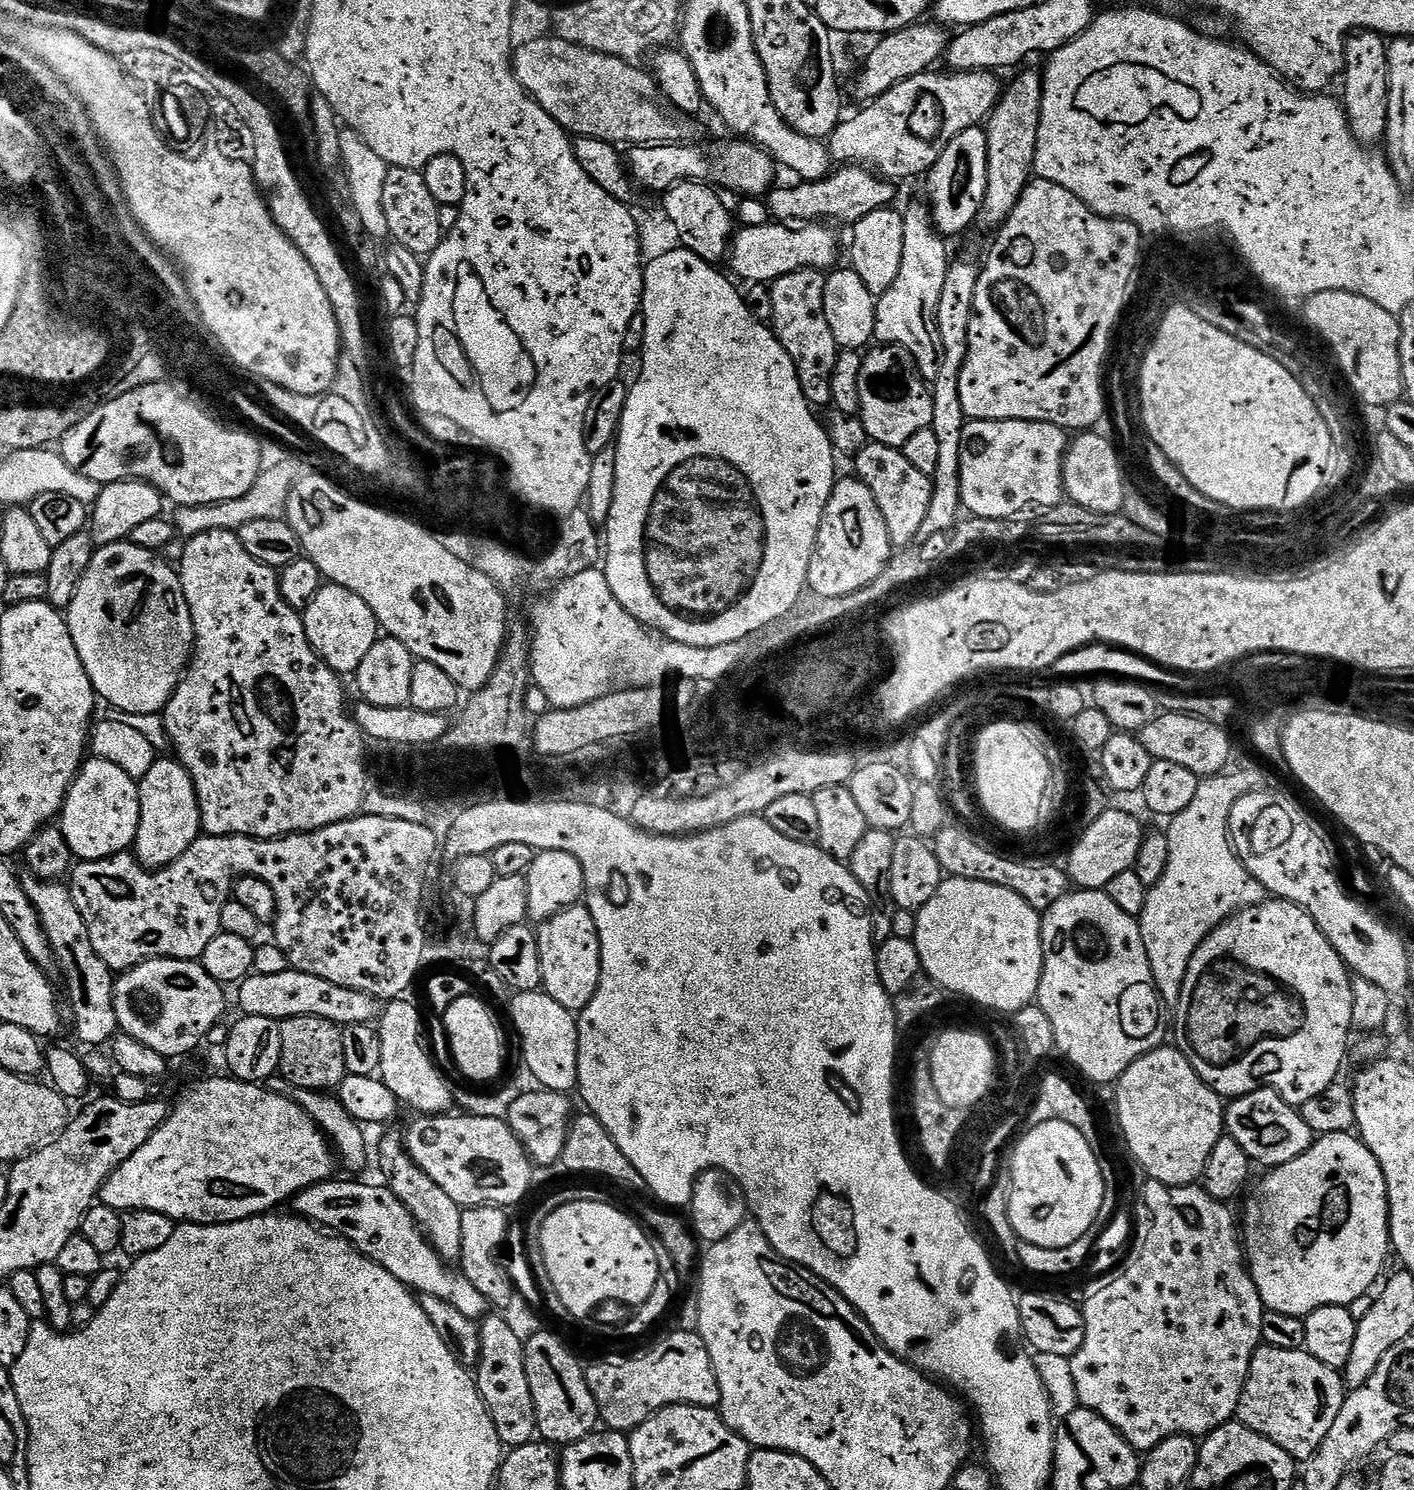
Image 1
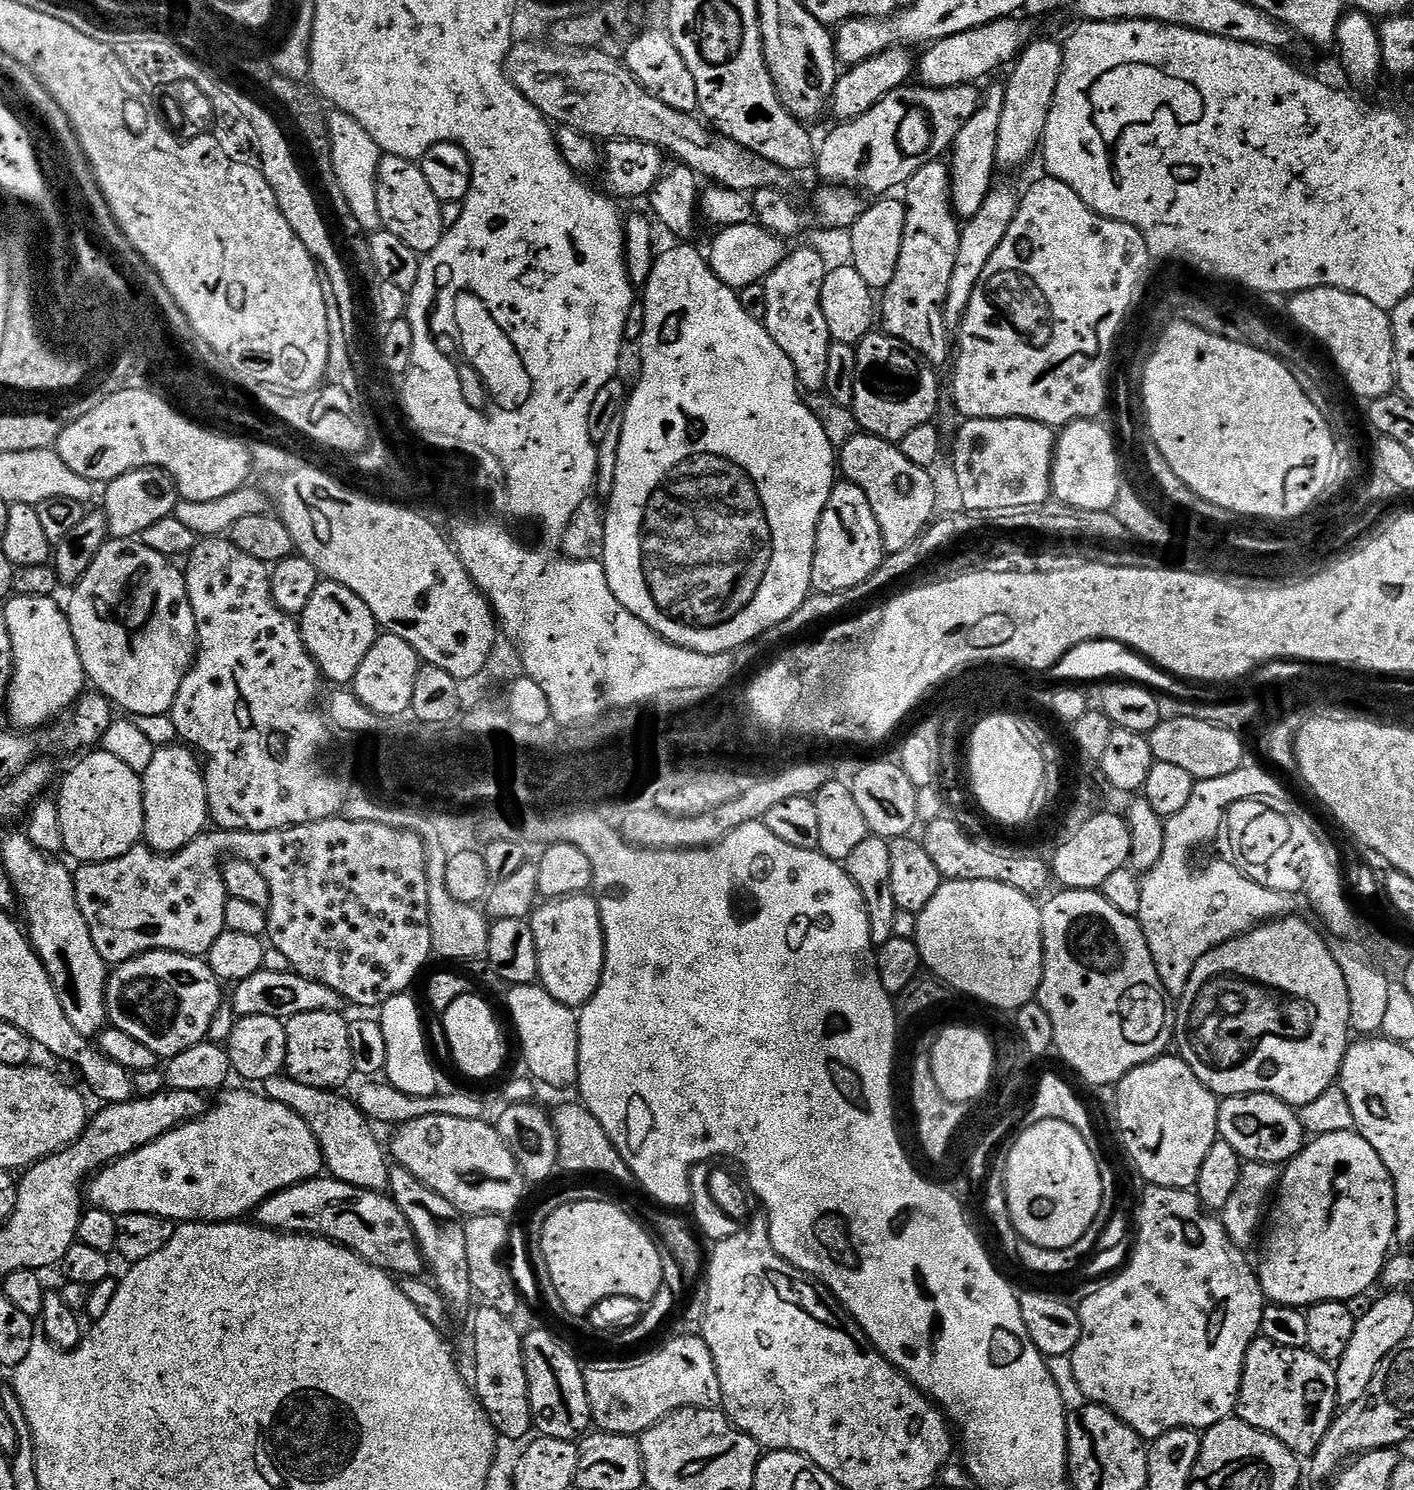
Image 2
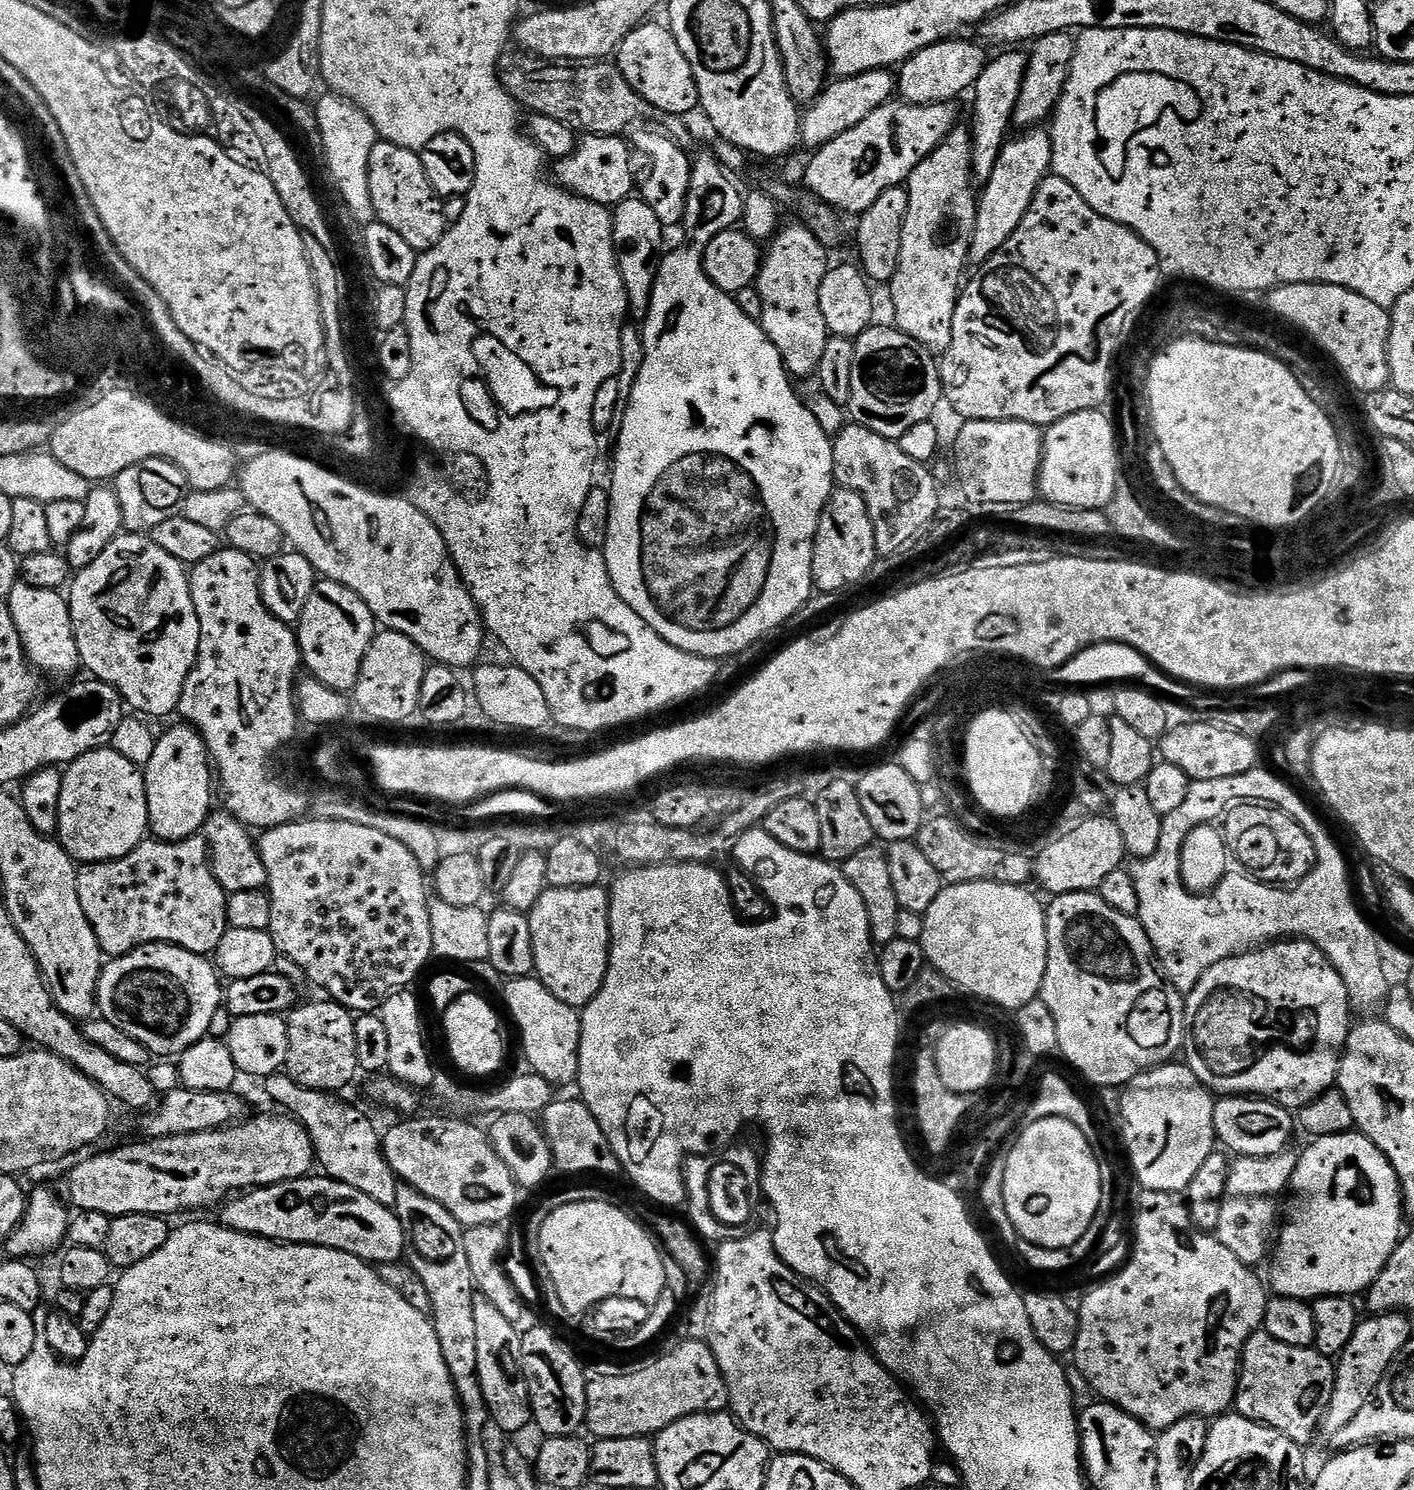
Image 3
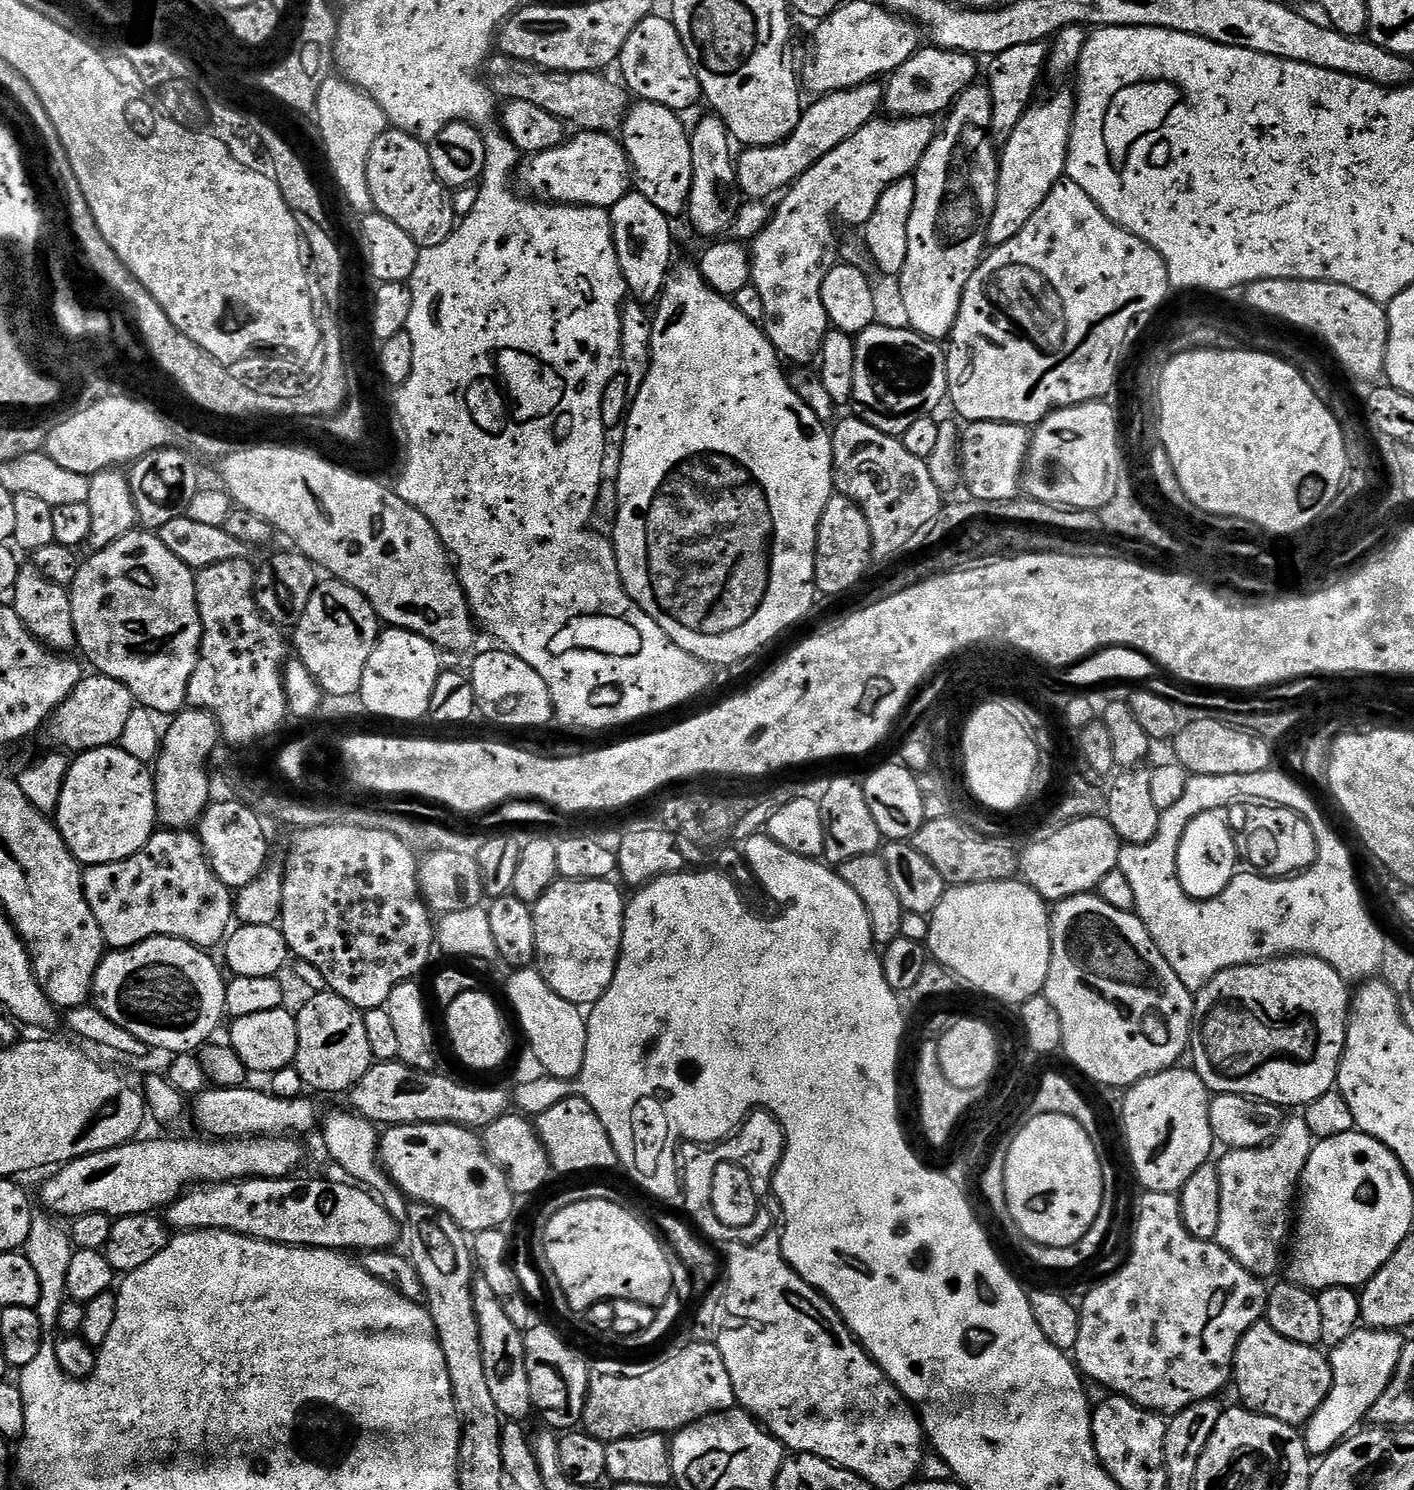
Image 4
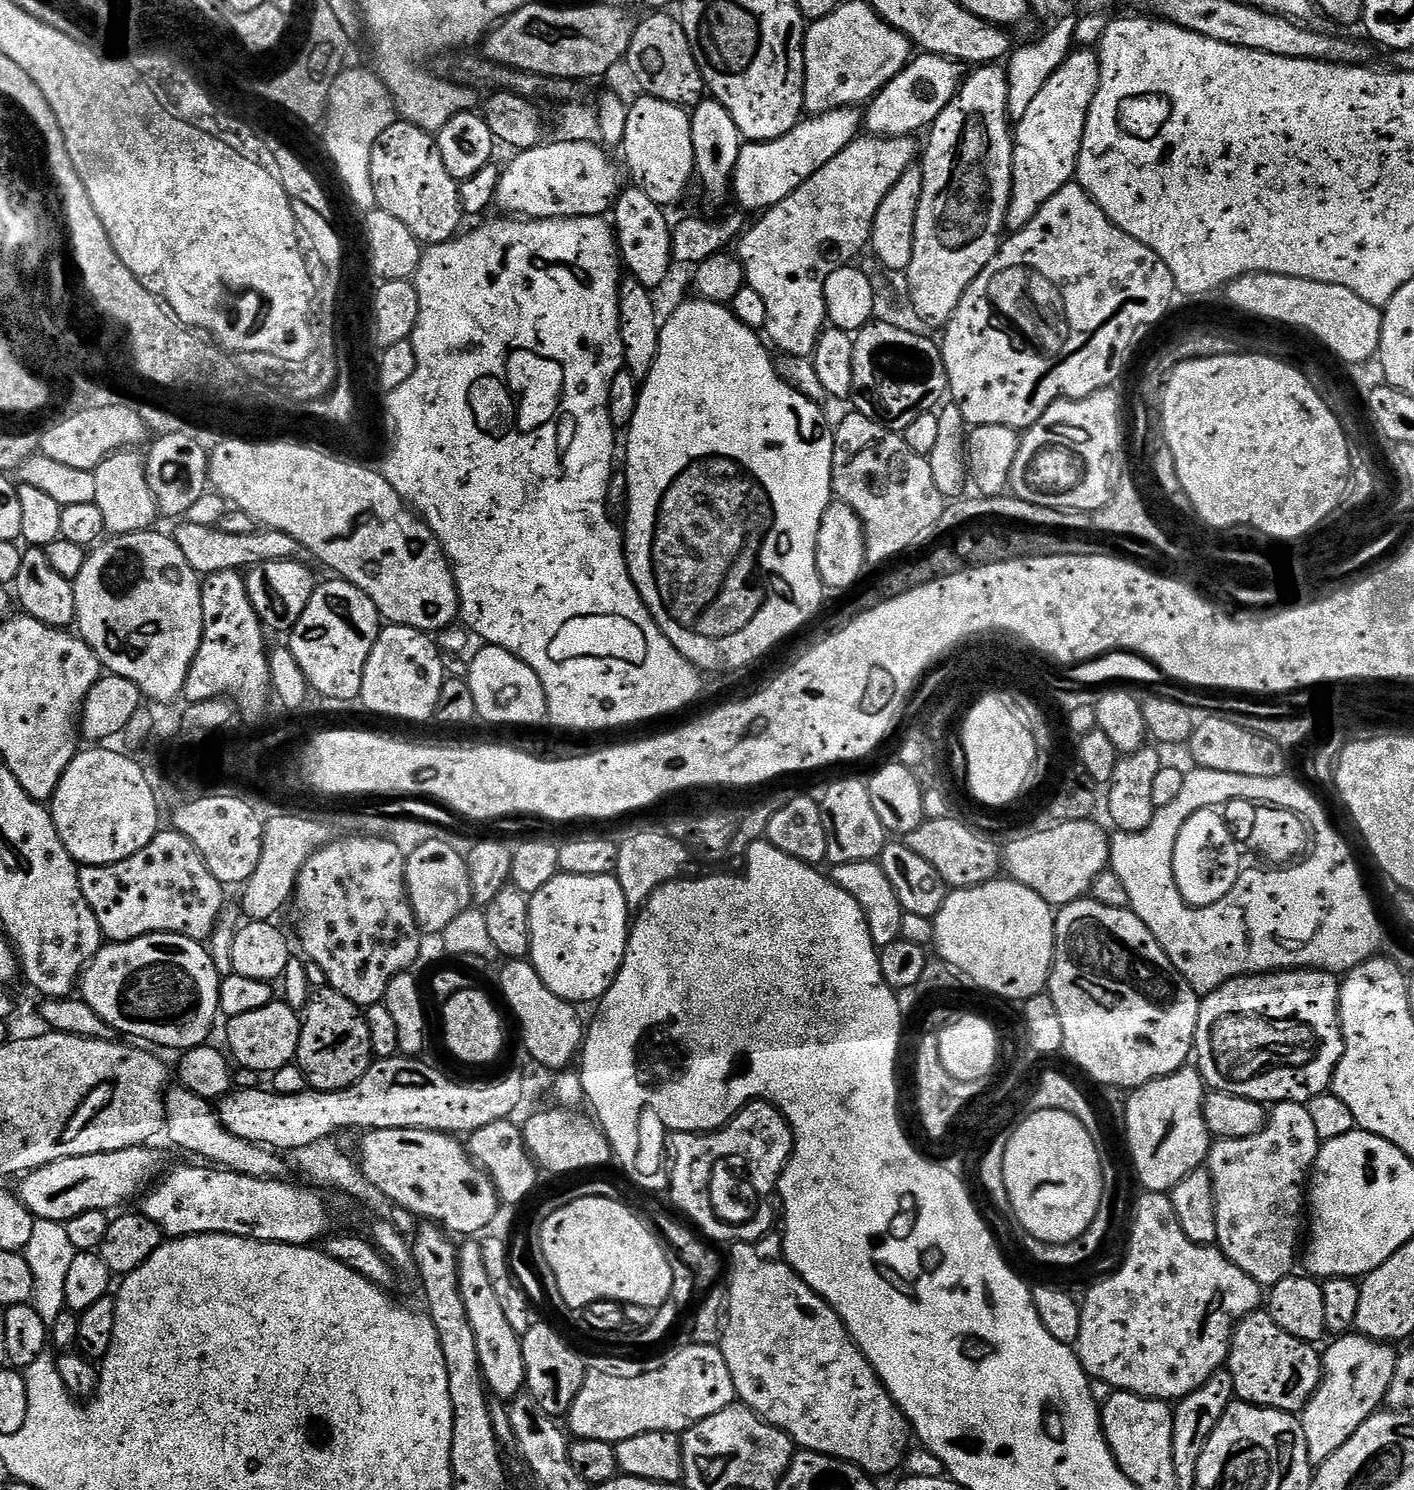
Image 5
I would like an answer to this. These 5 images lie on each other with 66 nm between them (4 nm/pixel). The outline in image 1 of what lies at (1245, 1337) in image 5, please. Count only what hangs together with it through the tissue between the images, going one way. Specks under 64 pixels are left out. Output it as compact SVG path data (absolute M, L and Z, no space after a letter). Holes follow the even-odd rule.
M1261 1346L1252 1355L1248 1377L1236 1407L1235 1419L1250 1430L1262 1434L1262 1438L1270 1438L1286 1454L1290 1454L1297 1462L1306 1462L1322 1446L1330 1426L1334 1426L1334 1418L1338 1418L1338 1410L1342 1410L1342 1402L1346 1395L1343 1375L1330 1366L1322 1366L1318 1358L1303 1350L1278 1350Z

